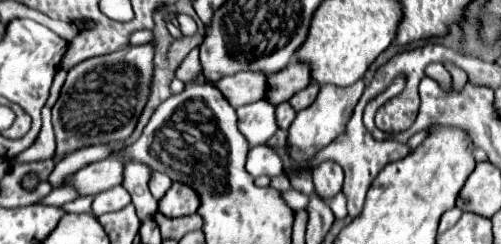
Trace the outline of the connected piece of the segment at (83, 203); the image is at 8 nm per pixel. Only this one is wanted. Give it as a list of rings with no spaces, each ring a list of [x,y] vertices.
[[[78,197],[78,199],[62,205],[62,209],[66,213],[84,213],[84,211],[90,211],[90,203],[92,203],[92,197]]]

